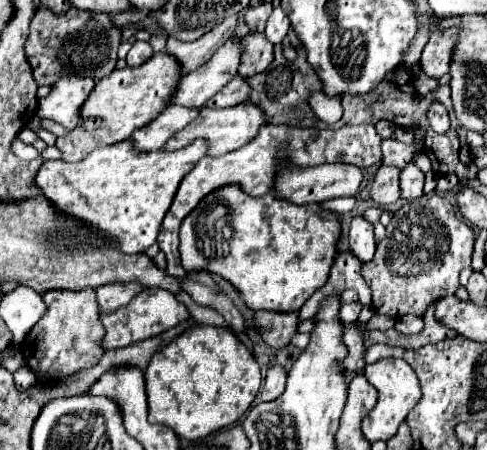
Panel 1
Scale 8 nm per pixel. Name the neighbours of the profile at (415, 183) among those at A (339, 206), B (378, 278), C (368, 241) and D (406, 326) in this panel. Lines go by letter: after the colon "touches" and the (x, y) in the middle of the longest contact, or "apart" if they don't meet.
A: apart
B: touches (416, 199)
C: apart
D: apart

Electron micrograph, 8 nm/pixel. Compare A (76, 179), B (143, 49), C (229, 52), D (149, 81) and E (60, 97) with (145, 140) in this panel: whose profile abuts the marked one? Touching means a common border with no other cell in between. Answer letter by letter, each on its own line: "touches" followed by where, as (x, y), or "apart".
A: touches (143, 150)
B: apart
C: touches (185, 106)
D: touches (150, 121)
E: apart

